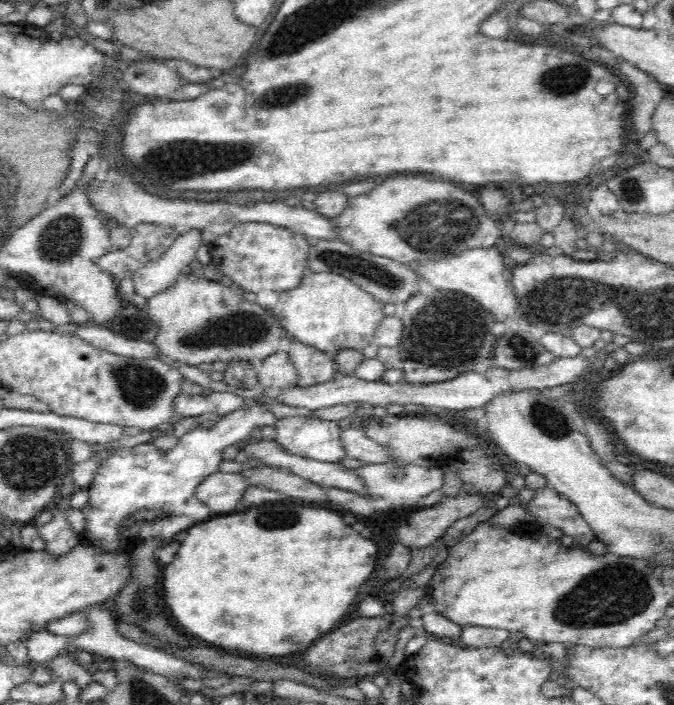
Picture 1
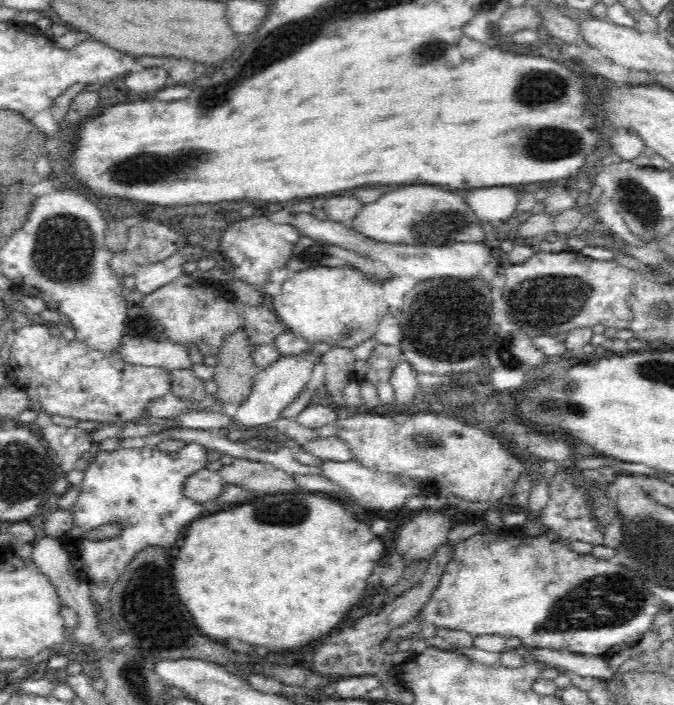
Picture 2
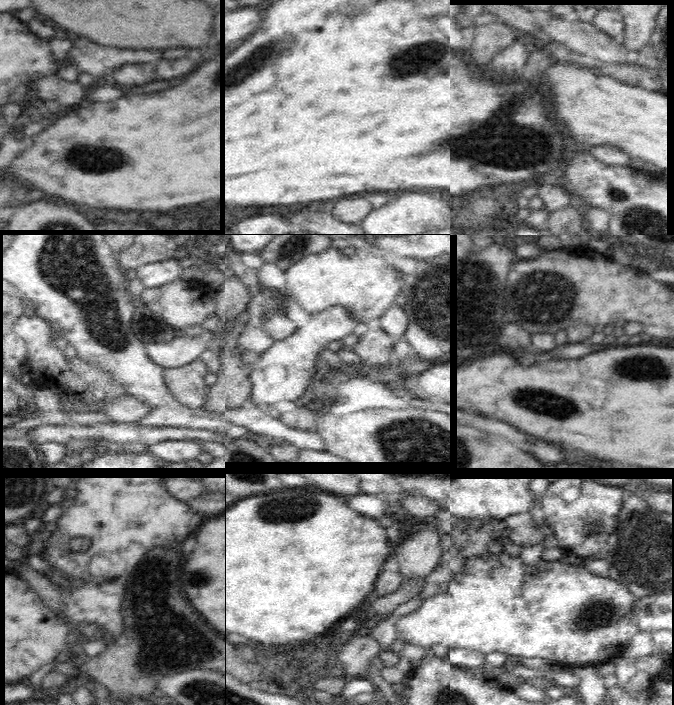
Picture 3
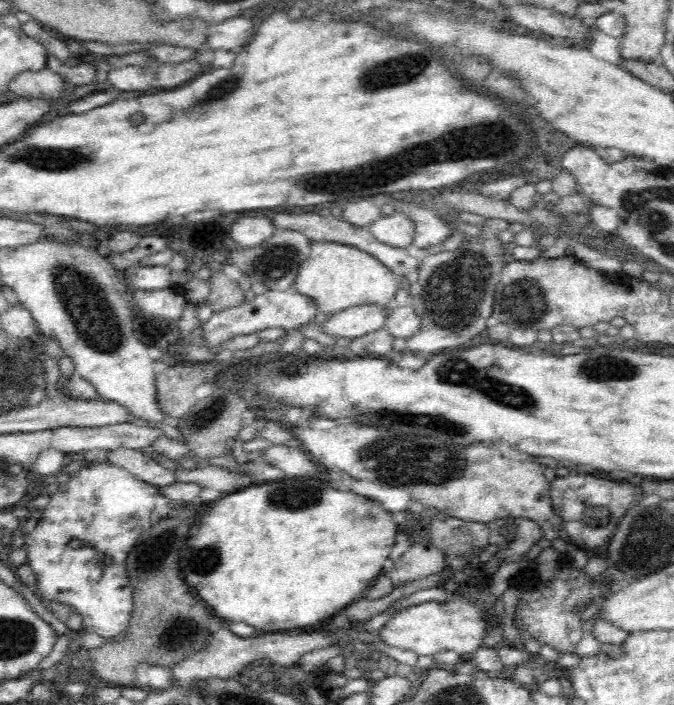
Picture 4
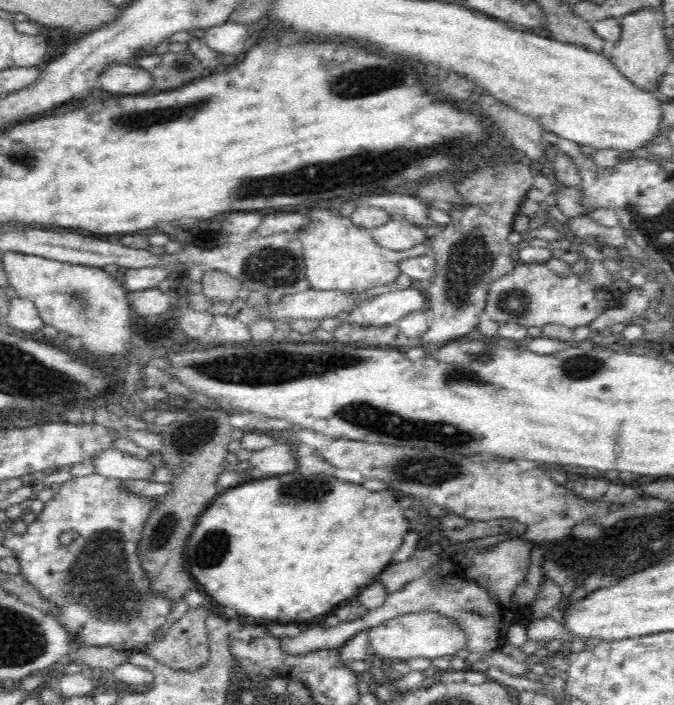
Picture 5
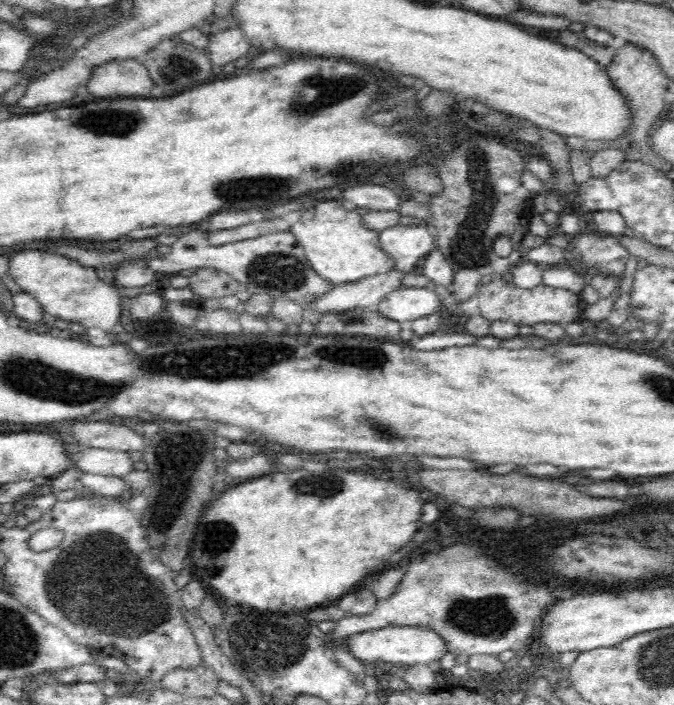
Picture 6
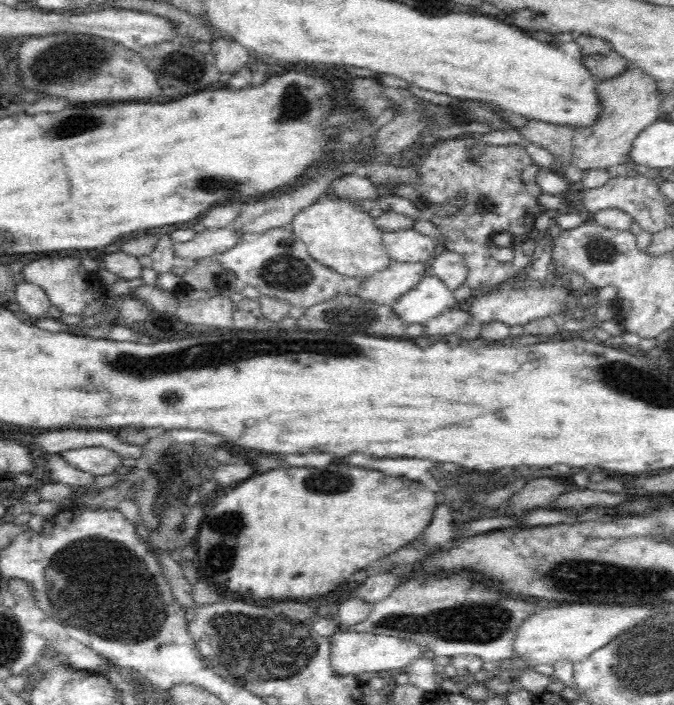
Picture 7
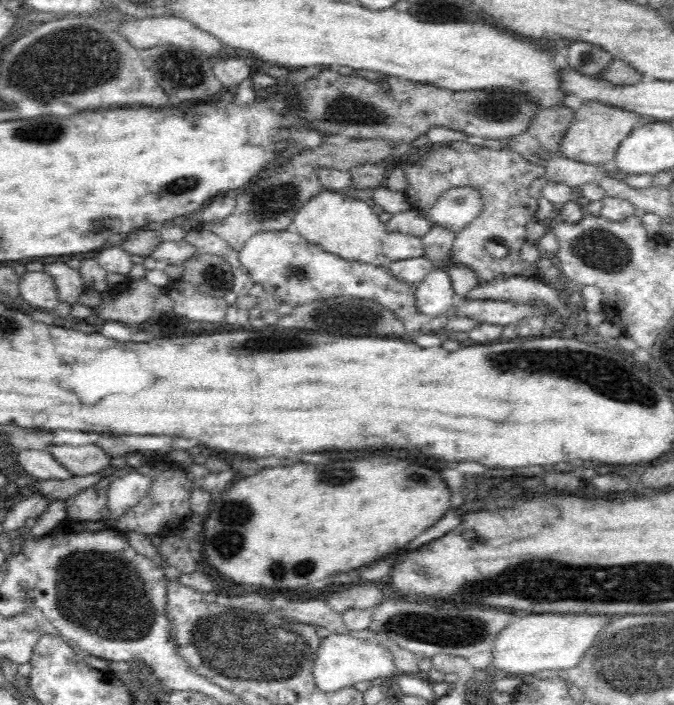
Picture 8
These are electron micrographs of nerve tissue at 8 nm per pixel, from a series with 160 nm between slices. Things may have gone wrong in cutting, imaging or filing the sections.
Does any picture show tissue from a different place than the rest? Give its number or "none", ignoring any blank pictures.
none

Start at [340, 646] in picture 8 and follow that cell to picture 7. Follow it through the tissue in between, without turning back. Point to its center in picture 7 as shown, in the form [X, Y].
[352, 654]

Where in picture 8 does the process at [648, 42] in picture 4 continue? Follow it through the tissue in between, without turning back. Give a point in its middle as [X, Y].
[593, 138]

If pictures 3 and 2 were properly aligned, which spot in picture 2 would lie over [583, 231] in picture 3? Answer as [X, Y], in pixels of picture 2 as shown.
[591, 226]

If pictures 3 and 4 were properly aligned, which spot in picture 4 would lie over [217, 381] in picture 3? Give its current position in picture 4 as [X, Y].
[214, 383]

